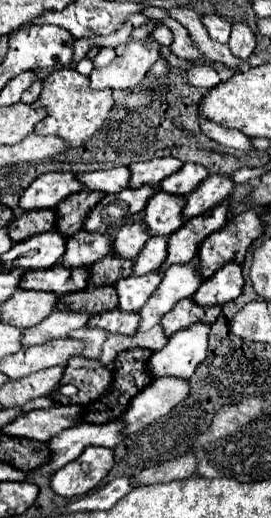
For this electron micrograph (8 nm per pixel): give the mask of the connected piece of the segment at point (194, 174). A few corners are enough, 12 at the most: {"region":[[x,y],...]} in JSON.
{"region":[[184,163],[160,183],[162,191],[188,195],[206,177],[200,163]]}

